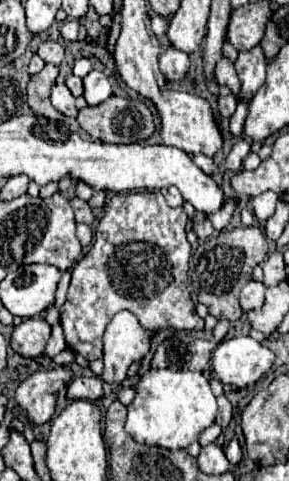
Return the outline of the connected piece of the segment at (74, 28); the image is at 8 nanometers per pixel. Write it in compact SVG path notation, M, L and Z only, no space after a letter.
M66 20L64 26L60 28L60 32L62 32L62 38L66 42L82 42L82 40L88 38L84 24L78 22L78 20Z

